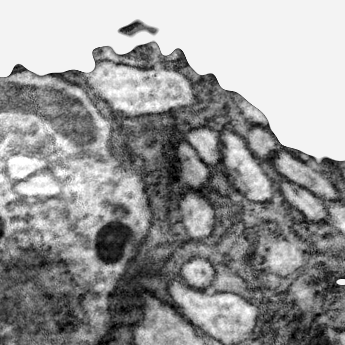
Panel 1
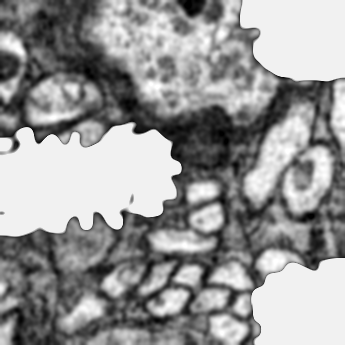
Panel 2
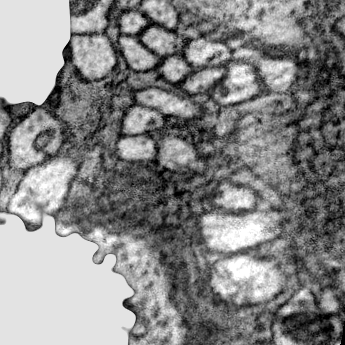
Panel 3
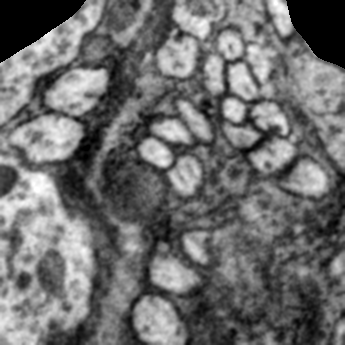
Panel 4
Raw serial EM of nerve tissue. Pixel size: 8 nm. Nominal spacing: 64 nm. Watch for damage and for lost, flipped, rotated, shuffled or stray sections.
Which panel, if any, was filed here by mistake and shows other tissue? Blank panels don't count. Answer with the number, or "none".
none

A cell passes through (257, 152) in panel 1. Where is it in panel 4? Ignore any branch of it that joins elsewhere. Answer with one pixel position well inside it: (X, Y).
(232, 107)

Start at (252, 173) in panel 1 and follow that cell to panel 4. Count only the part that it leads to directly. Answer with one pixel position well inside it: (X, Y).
(198, 122)

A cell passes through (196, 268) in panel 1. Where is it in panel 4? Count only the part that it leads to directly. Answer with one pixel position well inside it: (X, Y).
(193, 242)

